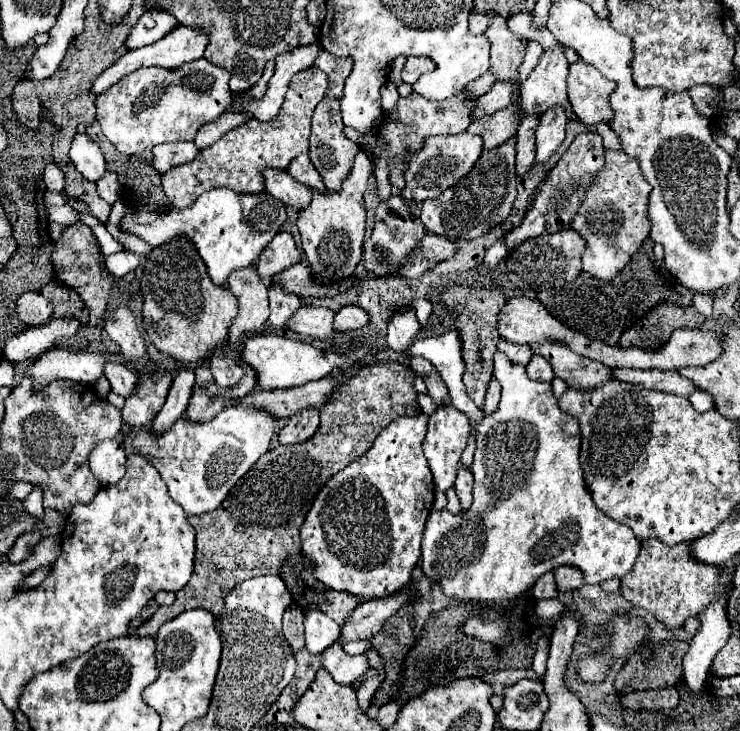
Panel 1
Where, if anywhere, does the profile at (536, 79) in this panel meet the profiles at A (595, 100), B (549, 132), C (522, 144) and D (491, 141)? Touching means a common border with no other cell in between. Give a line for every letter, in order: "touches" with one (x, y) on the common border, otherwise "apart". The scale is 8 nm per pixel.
A: touches (567, 94)
B: touches (557, 106)
C: touches (532, 115)
D: touches (522, 107)

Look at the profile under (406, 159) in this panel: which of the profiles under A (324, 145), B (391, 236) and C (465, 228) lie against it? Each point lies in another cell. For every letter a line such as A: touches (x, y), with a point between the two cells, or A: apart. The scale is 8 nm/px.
A: apart
B: touches (405, 201)
C: touches (457, 181)

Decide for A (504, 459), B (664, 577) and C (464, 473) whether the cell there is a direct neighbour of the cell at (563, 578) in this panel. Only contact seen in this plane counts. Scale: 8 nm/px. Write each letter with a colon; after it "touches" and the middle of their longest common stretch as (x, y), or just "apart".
A: touches (573, 566)
B: apart
C: apart

